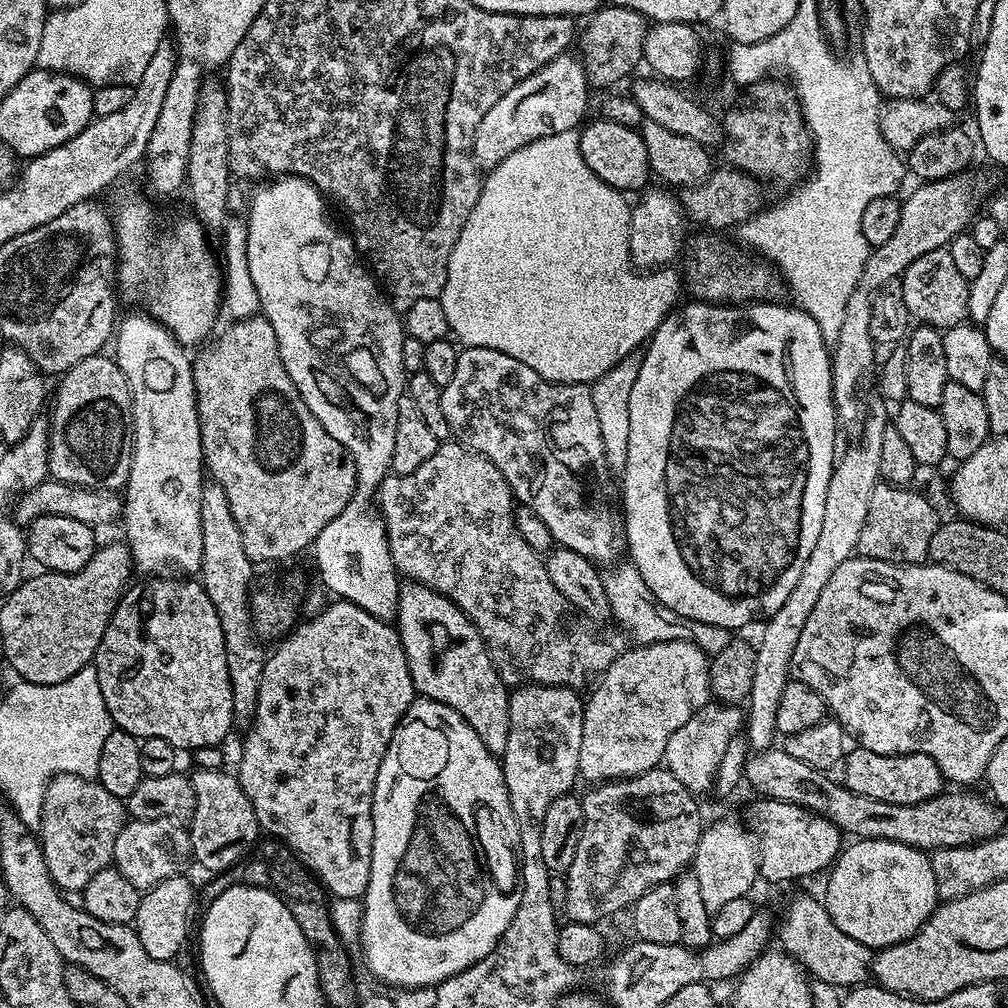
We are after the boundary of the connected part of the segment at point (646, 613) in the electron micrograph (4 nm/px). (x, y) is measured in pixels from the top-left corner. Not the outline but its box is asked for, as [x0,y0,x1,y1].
[603,562,733,658]

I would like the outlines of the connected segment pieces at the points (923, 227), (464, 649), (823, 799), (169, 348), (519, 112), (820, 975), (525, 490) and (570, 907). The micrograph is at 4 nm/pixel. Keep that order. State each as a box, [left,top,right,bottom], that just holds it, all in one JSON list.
[[831,170,993,430],[394,582,510,754],[744,746,1005,850],[114,314,206,573],[472,54,589,170],[778,896,873,990],[440,346,625,566],[562,766,702,925]]

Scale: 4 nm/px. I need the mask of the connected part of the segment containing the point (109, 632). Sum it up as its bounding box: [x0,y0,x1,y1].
[94,579,234,750]

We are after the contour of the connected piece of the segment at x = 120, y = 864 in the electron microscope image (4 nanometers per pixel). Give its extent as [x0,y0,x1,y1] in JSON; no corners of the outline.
[112,819,192,890]

